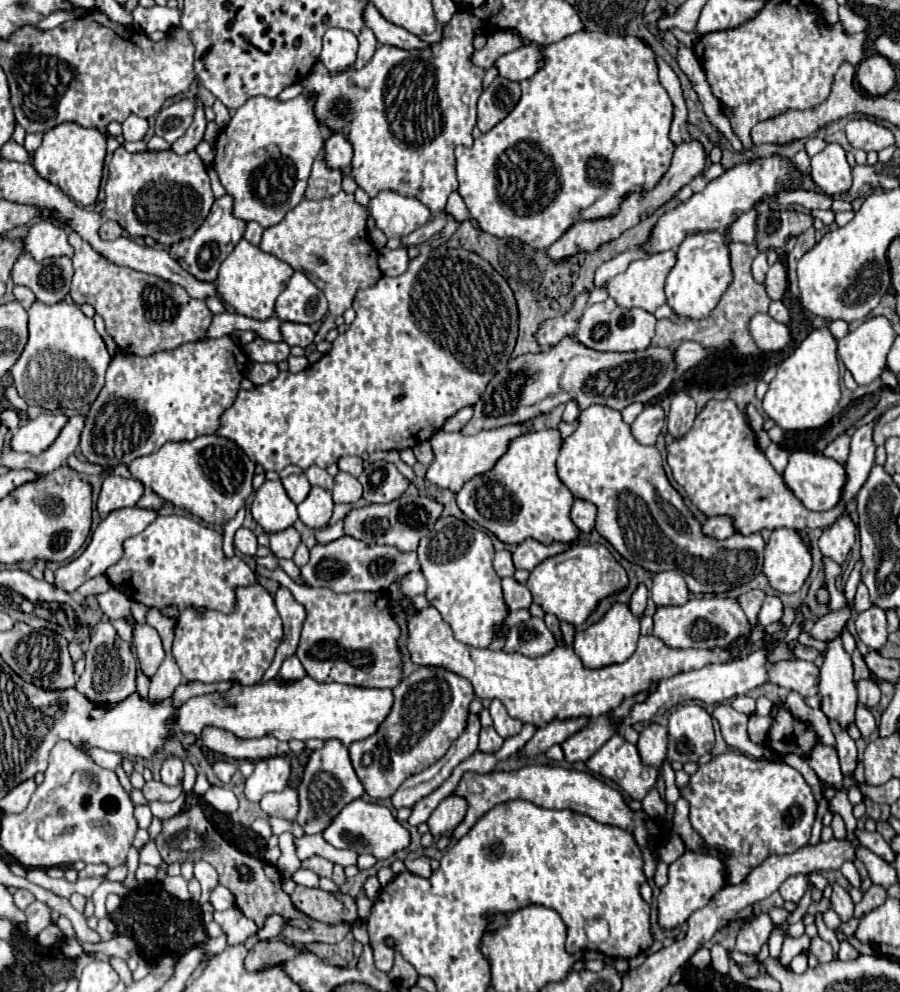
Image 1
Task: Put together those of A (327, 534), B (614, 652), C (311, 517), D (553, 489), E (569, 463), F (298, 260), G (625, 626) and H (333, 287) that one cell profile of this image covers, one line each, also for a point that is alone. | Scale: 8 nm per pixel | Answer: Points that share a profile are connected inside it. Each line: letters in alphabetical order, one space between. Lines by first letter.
A
B G
C
D
E
F H

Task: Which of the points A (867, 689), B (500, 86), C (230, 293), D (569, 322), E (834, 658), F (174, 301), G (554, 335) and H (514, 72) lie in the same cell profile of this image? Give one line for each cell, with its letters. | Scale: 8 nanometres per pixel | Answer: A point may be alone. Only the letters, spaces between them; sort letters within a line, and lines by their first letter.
A
B
C
D G
E
F
H

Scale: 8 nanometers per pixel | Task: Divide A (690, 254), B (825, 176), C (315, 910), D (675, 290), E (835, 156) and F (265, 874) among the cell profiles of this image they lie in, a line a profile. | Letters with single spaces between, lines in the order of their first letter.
A D
B E
C
F

